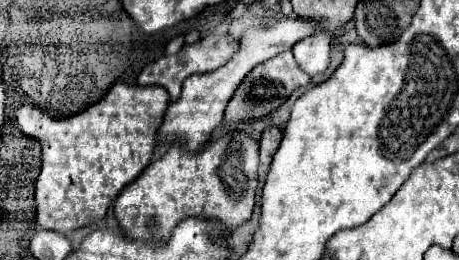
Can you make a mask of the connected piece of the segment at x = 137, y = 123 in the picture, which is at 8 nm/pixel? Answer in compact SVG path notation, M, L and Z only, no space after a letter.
M115 83L105 99L67 119L53 119L41 109L21 107L17 111L19 129L43 145L41 175L35 183L37 225L67 233L103 219L121 189L149 165L167 107L169 95L163 87L125 83Z

